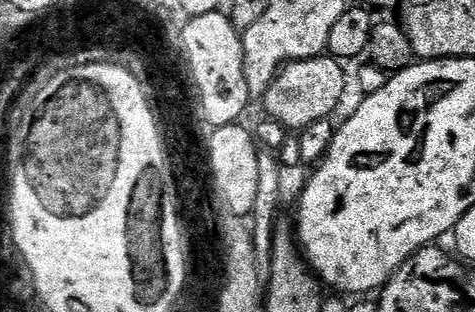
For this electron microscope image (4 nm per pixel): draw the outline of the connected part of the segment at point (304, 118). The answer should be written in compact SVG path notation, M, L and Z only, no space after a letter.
M330 57L302 59L287 64L261 97L261 103L267 110L266 118L274 119L286 129L298 133L304 127L313 125L313 121L334 116L343 99L343 90L347 87L347 75L343 67L340 60Z

